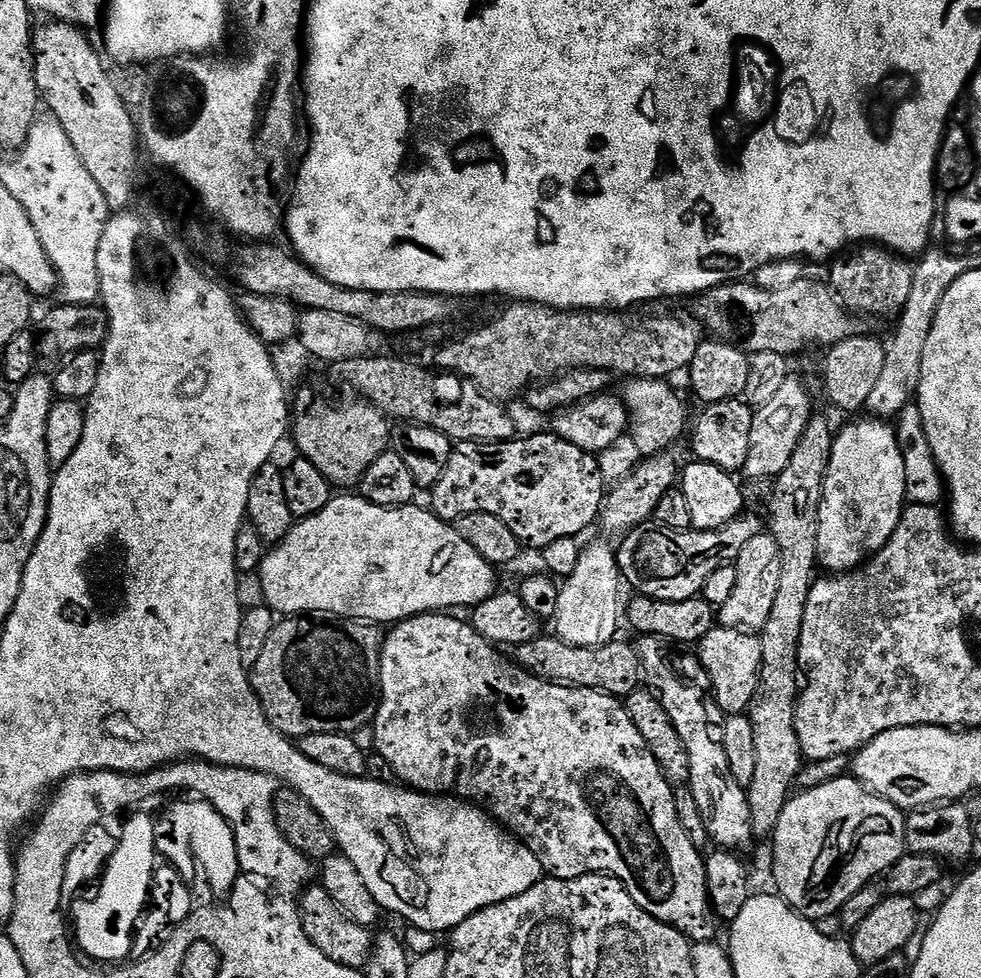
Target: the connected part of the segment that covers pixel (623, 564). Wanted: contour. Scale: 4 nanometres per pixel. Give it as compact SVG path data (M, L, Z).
M741 515L740 519L730 522L719 532L697 532L689 530L687 532L675 532L669 528L663 528L661 524L649 522L640 524L635 530L628 533L619 541L618 551L616 552L616 564L620 567L620 575L623 583L628 584L633 589L633 593L641 596L649 596L655 600L673 600L682 602L699 597L704 590L704 583L718 570L723 564L732 564L742 554L742 549L758 538L766 528L765 521L756 516Z

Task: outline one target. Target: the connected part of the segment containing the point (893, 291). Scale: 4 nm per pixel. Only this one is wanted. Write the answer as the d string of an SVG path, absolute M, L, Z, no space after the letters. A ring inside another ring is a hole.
M860 246L837 255L831 264L832 269L826 277L827 283L840 303L850 312L861 317L899 317L900 311L906 306L906 298L910 298L913 269L913 265L903 255L883 246Z

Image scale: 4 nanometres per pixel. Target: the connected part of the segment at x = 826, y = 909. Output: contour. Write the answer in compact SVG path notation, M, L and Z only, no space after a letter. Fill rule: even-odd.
M845 774L836 780L831 780L825 784L820 784L816 788L808 788L795 793L789 797L787 806L783 808L782 815L778 820L778 826L770 838L772 843L772 858L774 864L772 870L774 872L774 880L776 882L775 889L779 896L784 899L786 903L799 912L803 917L813 921L822 922L822 919L828 918L832 915L837 915L842 905L845 904L854 894L858 894L858 890L862 890L862 886L875 881L879 872L881 874L887 873L889 869L893 868L896 863L903 856L906 855L906 845L908 839L906 838L906 816L905 813L896 804L891 804L886 798L873 794L869 789L865 788L855 775Z

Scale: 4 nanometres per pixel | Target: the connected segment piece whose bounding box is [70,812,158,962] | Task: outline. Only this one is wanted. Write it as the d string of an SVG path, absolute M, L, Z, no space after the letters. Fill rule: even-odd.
M144 812L132 815L122 830L116 850L105 863L96 896L88 900L77 898L72 903L70 918L74 920L74 936L79 949L96 960L116 962L132 953L134 935L153 888L150 873L158 864L156 826L155 819Z

